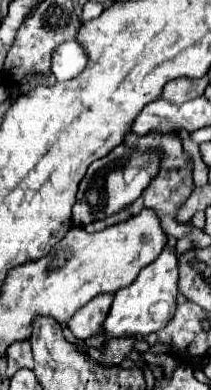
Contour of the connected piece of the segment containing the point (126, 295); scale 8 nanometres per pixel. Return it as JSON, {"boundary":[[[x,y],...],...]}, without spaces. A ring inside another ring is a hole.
{"boundary":[[[165,248],[151,264],[147,264],[133,284],[127,288],[121,288],[115,292],[115,300],[111,304],[111,310],[103,322],[105,334],[109,338],[127,338],[127,336],[147,336],[151,332],[161,330],[169,318],[175,314],[177,308],[177,258],[169,248]],[[163,304],[163,314],[155,318],[151,308]]]}

